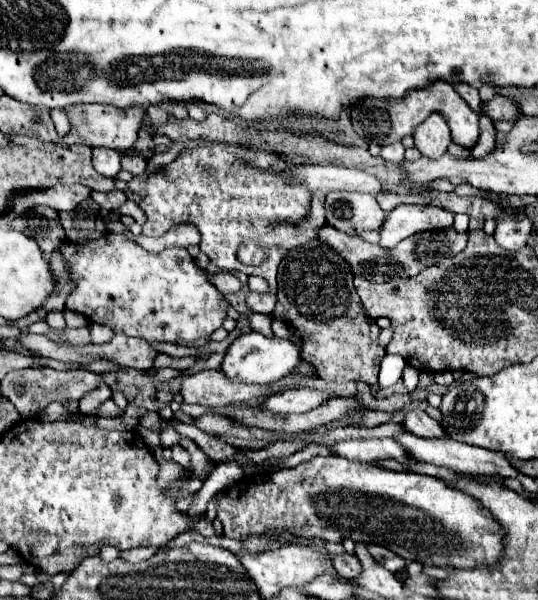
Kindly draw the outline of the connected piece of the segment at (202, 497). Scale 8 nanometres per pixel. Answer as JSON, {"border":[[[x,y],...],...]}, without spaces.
{"border":[[[230,462],[230,464],[218,464],[212,474],[208,476],[208,480],[204,482],[204,486],[200,488],[196,500],[194,500],[194,506],[188,510],[190,516],[202,516],[206,512],[206,504],[208,500],[216,494],[216,490],[224,490],[224,488],[230,488],[234,482],[238,482],[242,476],[242,468],[236,464],[236,462]]]}

